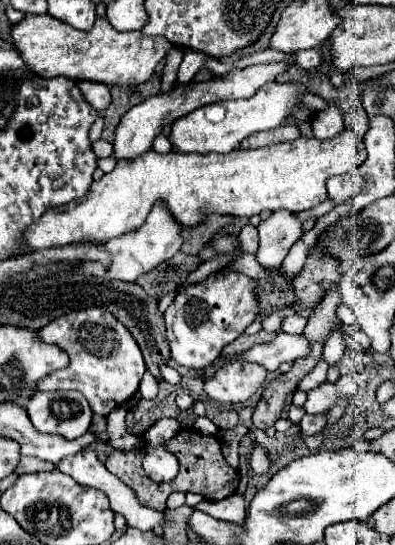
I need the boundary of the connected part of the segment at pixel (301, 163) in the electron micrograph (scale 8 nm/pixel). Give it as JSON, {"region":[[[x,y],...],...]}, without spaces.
{"region":[[[344,128],[330,140],[300,136],[286,144],[256,150],[238,148],[226,154],[160,154],[150,150],[132,162],[118,162],[110,174],[92,182],[86,196],[46,212],[44,218],[26,230],[26,240],[30,242],[30,250],[74,242],[102,244],[140,228],[156,200],[164,200],[182,226],[196,226],[210,214],[250,218],[262,210],[302,212],[328,198],[326,180],[330,176],[354,170],[358,148],[360,140],[356,134]]]}

